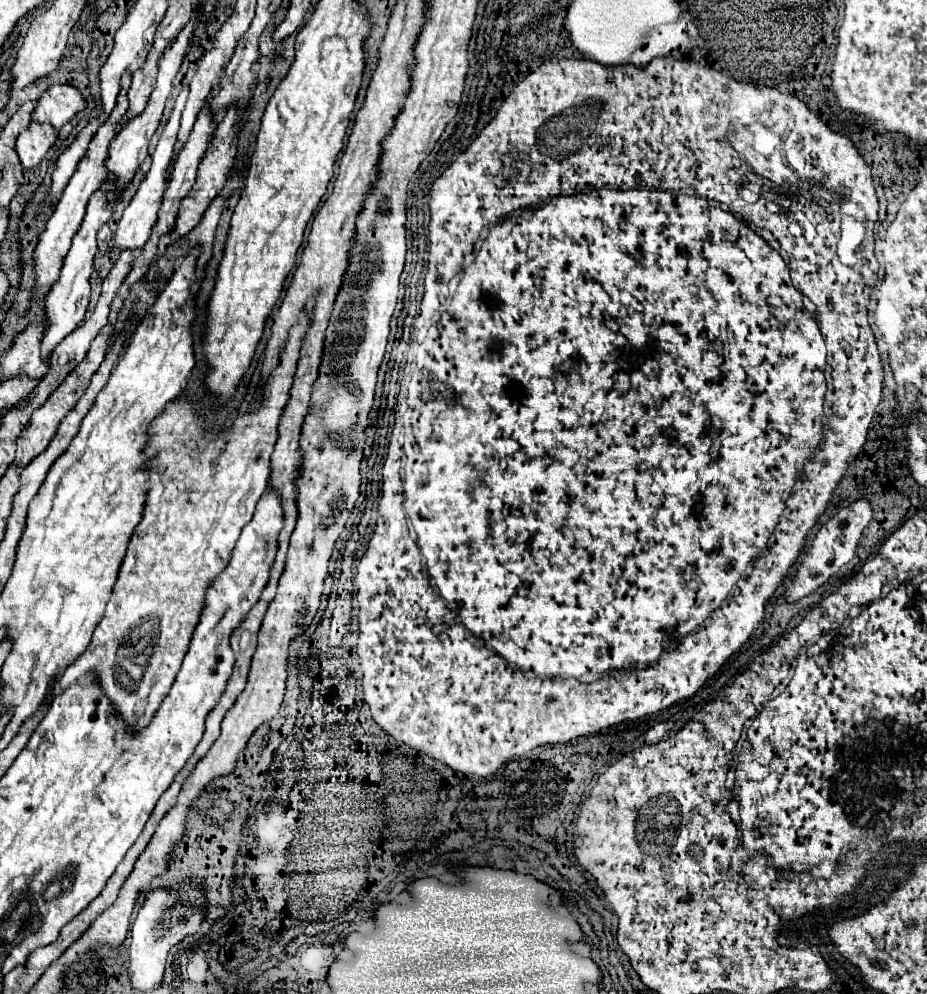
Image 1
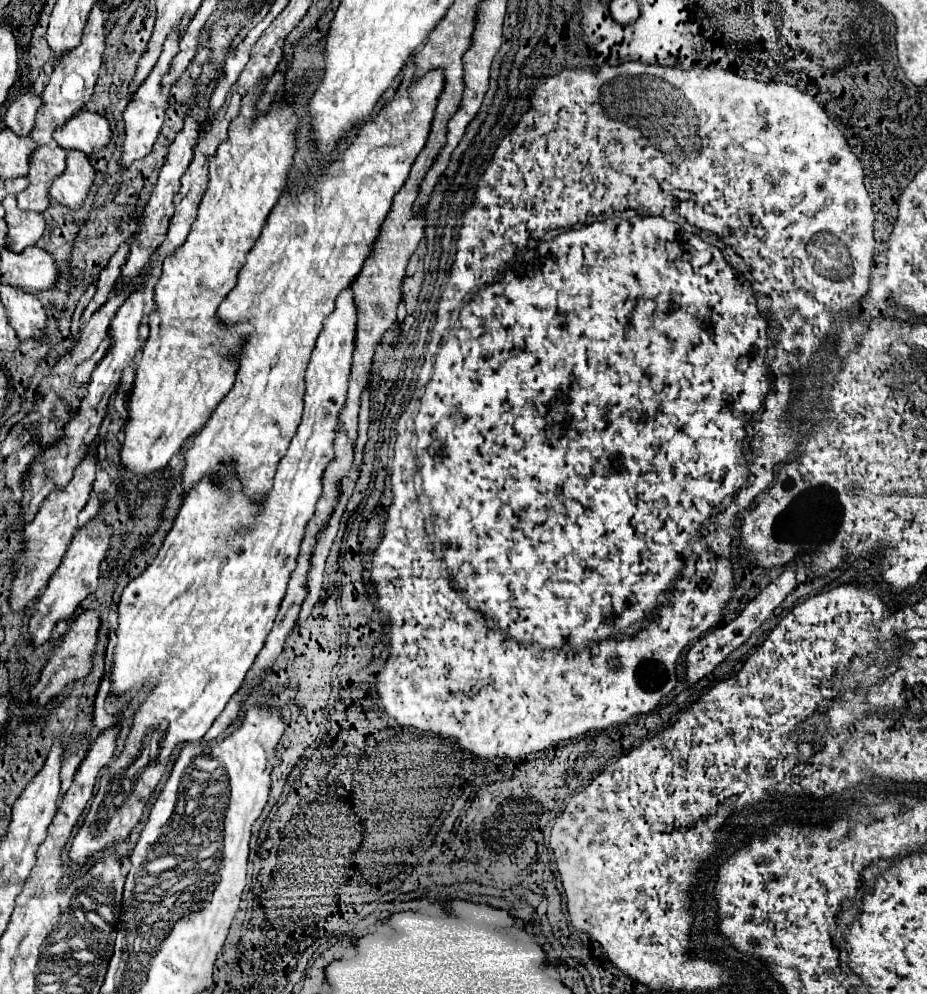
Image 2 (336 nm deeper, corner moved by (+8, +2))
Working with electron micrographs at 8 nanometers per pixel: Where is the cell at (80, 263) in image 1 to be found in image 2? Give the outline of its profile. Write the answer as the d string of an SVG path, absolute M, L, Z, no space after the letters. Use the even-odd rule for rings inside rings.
M174 28L174 32L170 34L170 38L166 38L164 50L154 66L154 70L150 72L150 76L140 84L140 88L134 92L128 108L124 110L124 124L126 124L126 140L124 140L124 152L122 152L122 166L130 166L134 160L140 160L142 156L148 156L152 152L154 142L158 140L158 134L162 130L164 124L164 116L166 116L166 108L170 108L170 94L162 90L162 78L164 74L168 74L170 70L170 62L172 58L178 54L178 42L182 36L184 28Z

